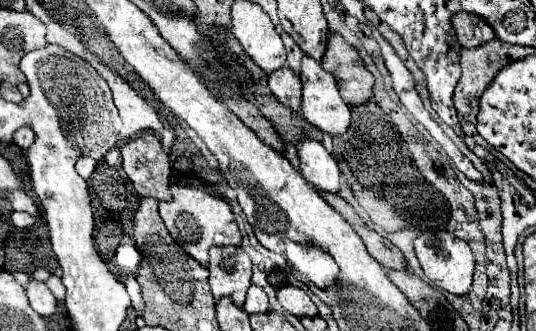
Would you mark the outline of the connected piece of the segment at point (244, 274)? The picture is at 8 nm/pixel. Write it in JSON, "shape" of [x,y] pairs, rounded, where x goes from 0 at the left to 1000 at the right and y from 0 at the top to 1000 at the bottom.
{"shape":[[[448,743],[392,749],[392,870],[403,906],[429,894],[440,924],[455,918],[470,840],[470,785]]]}

